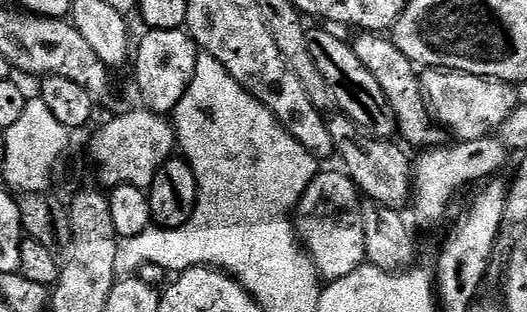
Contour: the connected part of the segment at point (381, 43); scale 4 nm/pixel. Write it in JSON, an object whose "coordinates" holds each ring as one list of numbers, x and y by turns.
{"coordinates":[[361,33,354,41,354,49,366,69,380,83,381,89,390,100,393,112,396,114,398,132,400,136,418,150,429,150,433,147,441,147,444,143,445,131,434,124,433,117,428,111,425,96,422,95,422,84,415,65,406,55,387,37,375,33]]}

